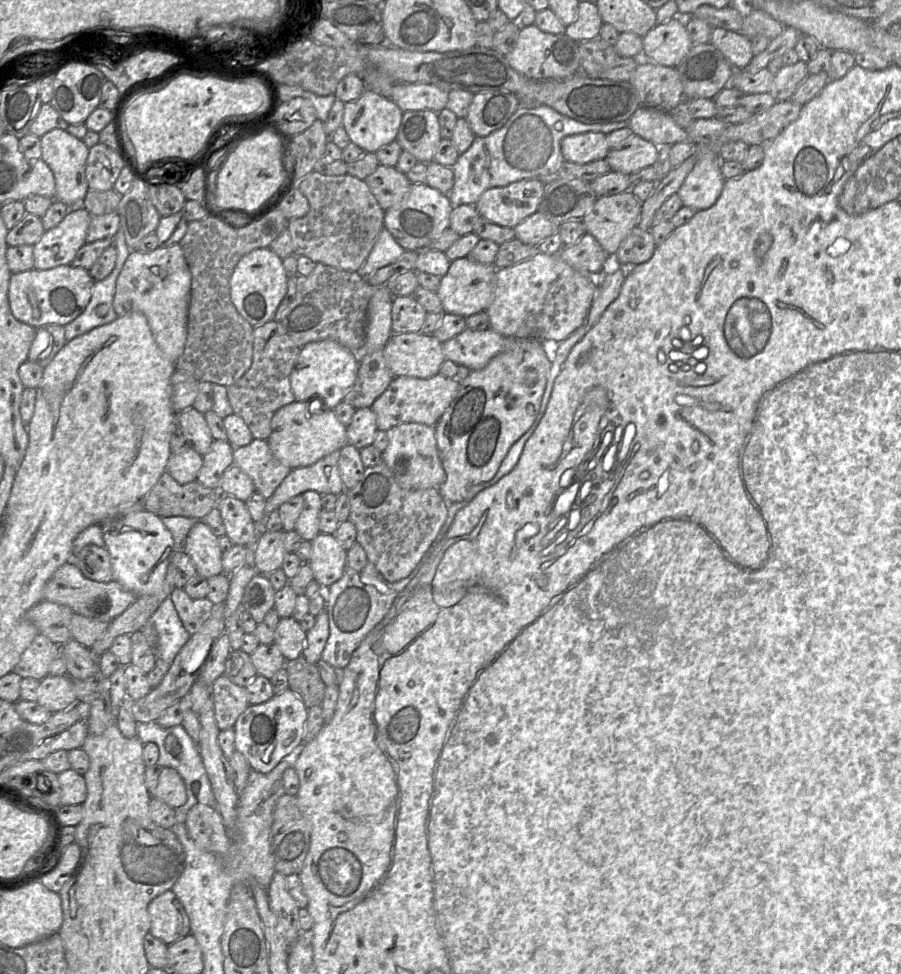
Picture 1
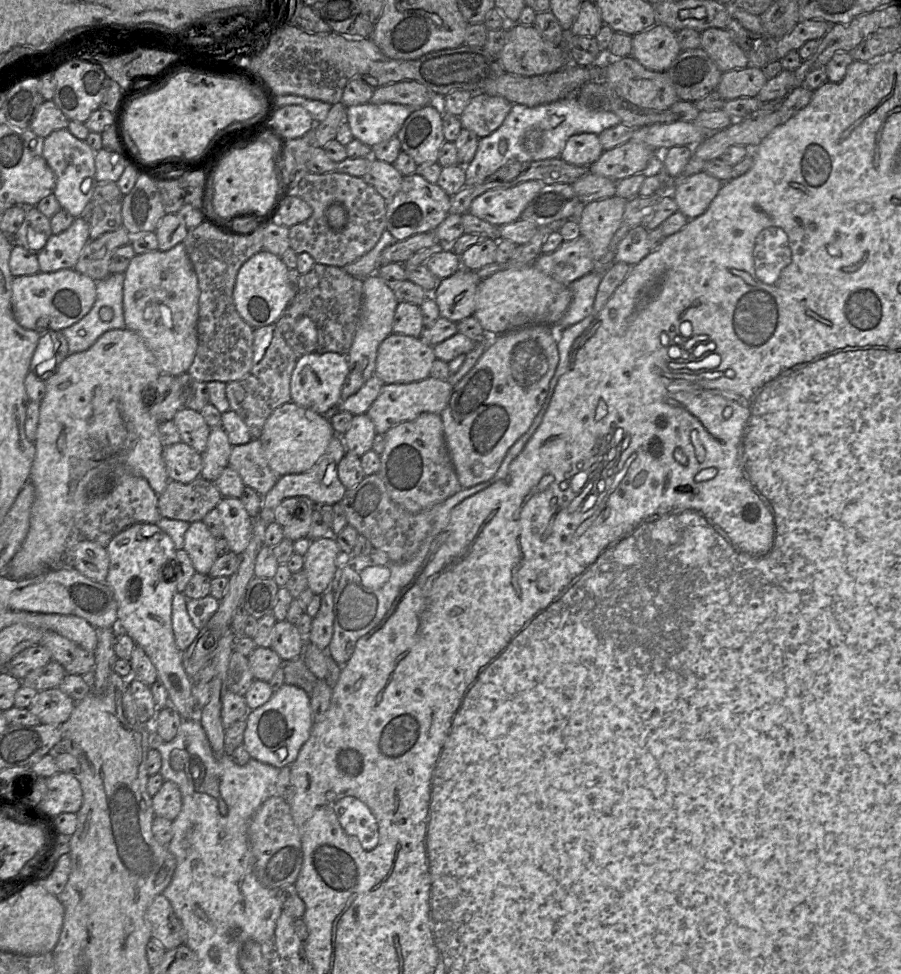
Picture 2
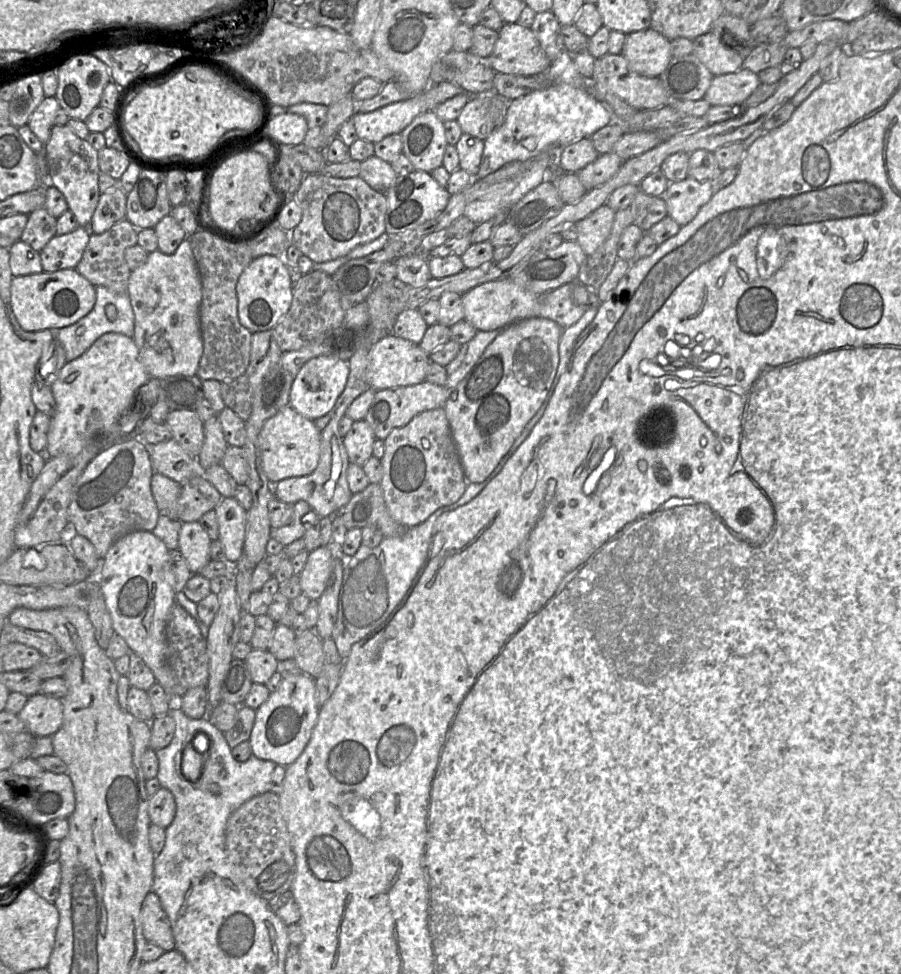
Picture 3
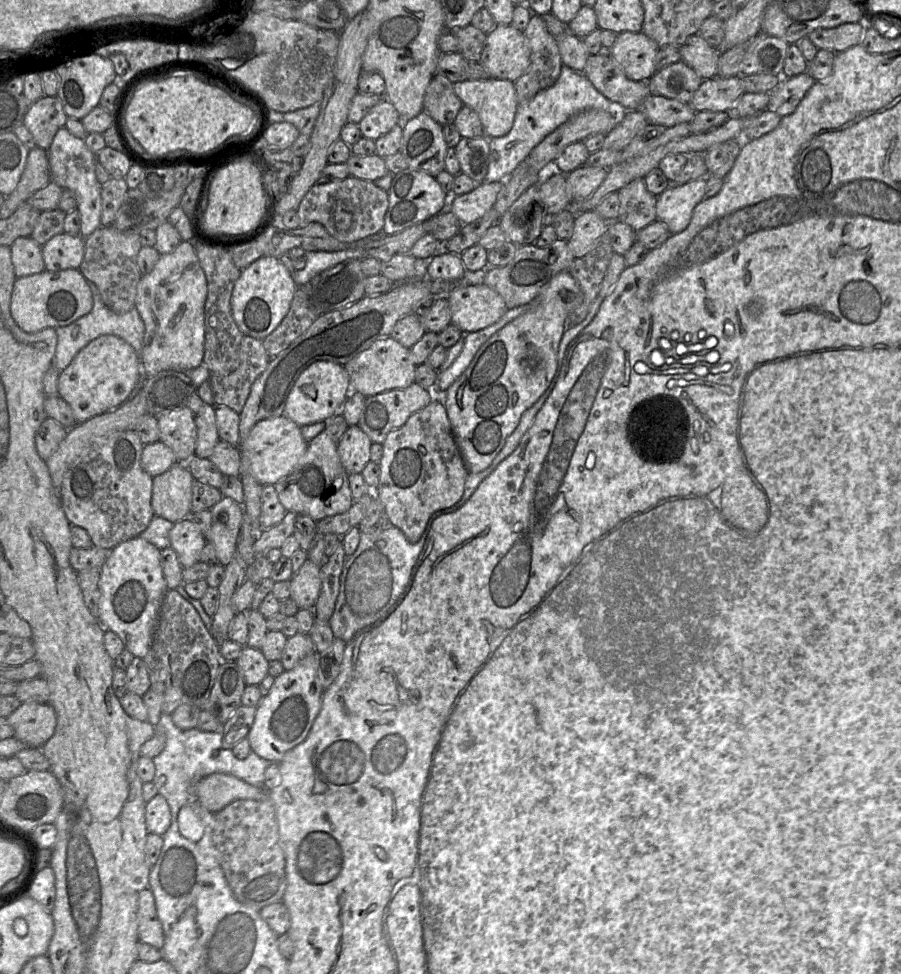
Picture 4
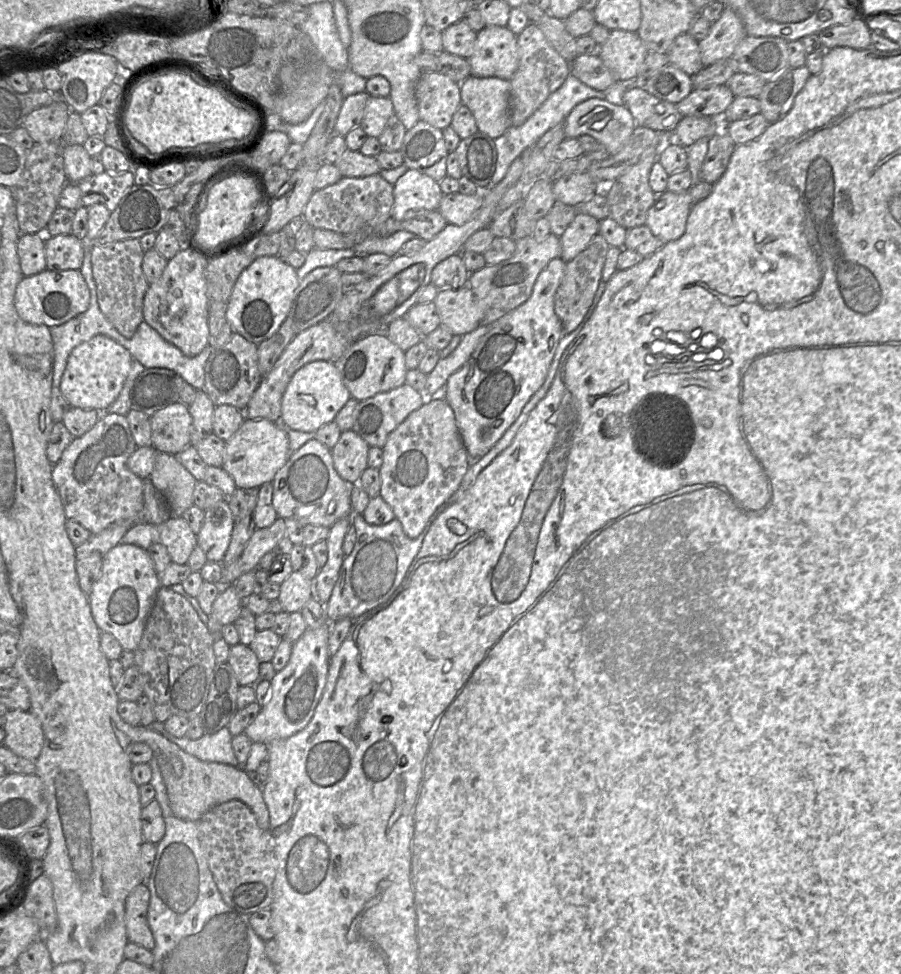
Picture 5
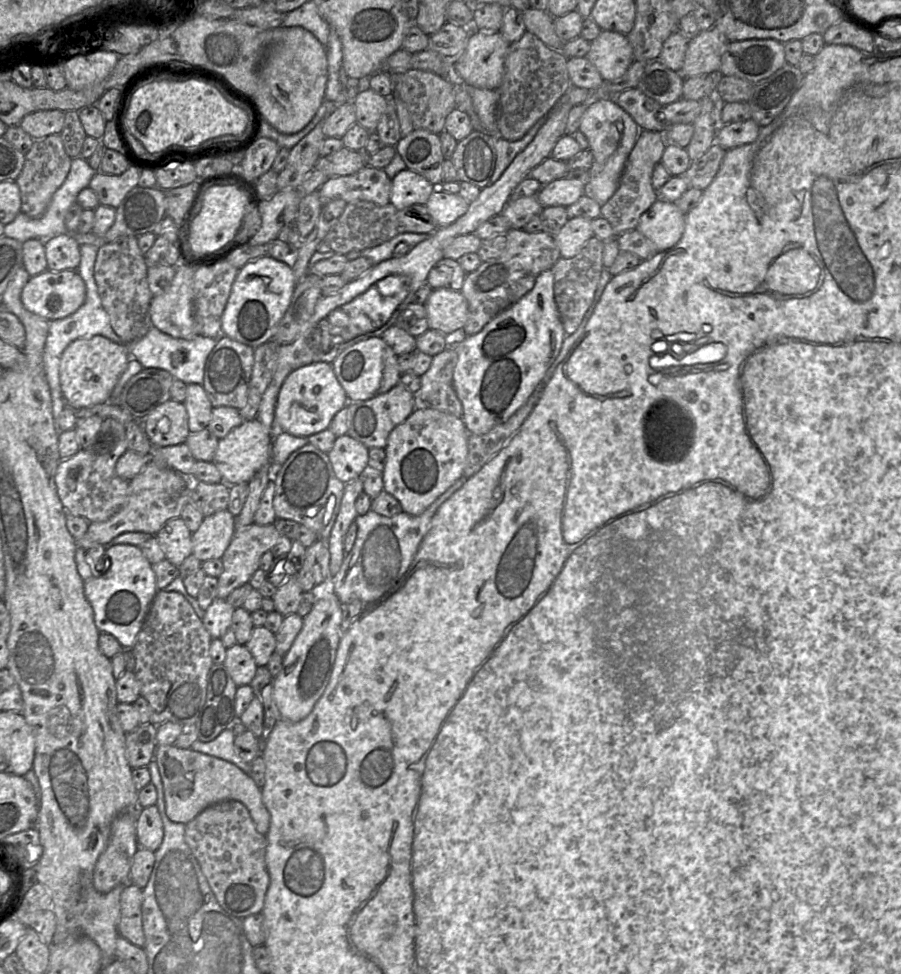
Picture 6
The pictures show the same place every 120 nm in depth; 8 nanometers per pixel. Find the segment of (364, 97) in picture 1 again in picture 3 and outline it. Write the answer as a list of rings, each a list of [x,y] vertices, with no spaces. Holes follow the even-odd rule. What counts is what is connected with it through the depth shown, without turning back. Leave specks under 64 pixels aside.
[[[453,82],[430,84],[426,90],[414,97],[388,104],[372,112],[355,112],[351,120],[359,139],[377,143],[388,135],[401,133],[415,117],[424,112],[433,111],[439,104],[461,92],[463,92],[462,89]]]

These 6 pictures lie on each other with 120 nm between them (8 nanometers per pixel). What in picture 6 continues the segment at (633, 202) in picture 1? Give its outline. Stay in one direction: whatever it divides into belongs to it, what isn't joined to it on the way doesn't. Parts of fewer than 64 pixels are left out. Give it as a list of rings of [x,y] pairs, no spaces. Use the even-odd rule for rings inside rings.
[[[584,217],[569,218],[560,231],[554,235],[562,258],[577,255],[587,241],[594,236],[591,220]]]

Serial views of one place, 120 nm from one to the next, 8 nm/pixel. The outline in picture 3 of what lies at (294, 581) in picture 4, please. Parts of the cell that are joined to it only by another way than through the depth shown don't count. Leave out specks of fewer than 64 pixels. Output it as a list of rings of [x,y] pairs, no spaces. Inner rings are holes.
[[[321,545],[310,551],[304,568],[299,574],[302,594],[317,601],[326,588],[331,574],[335,548]]]

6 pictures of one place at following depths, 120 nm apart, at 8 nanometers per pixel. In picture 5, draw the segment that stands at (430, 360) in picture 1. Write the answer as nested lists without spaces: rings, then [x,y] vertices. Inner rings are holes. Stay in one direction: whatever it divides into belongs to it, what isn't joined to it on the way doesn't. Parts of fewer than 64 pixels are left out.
[[[376,332],[360,338],[334,363],[352,398],[359,402],[378,393],[398,388],[406,382],[408,368],[406,366],[405,351],[393,343],[385,332]]]

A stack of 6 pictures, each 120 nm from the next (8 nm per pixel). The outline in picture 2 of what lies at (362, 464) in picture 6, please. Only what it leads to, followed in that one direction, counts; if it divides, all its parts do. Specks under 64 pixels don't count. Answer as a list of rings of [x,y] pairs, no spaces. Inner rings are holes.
[[[365,413],[353,416],[348,431],[341,437],[347,452],[361,458],[366,452],[372,450],[376,434],[373,422]]]

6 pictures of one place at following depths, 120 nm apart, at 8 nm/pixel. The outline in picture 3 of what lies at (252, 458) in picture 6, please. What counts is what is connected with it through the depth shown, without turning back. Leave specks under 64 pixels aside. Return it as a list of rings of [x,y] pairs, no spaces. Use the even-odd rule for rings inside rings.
[[[290,405],[267,419],[259,434],[259,444],[262,468],[268,480],[274,485],[286,478],[311,474],[320,458],[321,432],[313,420],[301,415]]]

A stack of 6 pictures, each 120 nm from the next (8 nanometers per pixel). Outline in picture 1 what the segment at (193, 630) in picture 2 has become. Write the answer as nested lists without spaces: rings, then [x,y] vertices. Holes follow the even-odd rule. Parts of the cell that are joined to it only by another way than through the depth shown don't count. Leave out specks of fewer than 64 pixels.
[[[170,597],[159,605],[148,621],[157,634],[154,647],[157,661],[169,667],[191,635],[184,628]]]

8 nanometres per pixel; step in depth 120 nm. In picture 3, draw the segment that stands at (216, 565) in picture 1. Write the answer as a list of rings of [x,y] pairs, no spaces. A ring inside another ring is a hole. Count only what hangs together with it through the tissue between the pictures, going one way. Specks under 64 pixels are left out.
[[[198,521],[182,523],[178,550],[182,553],[192,574],[198,574],[211,560],[210,544],[211,539]]]

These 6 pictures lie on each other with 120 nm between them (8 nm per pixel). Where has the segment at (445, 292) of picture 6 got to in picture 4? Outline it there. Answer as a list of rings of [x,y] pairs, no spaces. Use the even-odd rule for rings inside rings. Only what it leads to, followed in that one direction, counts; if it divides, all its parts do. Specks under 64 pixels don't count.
[[[460,284],[445,296],[450,306],[451,324],[463,333],[494,324],[508,310],[503,298],[486,284]]]

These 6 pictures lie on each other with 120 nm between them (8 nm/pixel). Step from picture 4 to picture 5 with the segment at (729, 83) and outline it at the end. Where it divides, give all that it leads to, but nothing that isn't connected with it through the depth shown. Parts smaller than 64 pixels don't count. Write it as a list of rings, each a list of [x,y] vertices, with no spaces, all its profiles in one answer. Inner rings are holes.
[[[716,85],[705,89],[693,89],[682,101],[676,104],[684,116],[722,117],[723,112],[732,103],[734,95],[727,85]]]

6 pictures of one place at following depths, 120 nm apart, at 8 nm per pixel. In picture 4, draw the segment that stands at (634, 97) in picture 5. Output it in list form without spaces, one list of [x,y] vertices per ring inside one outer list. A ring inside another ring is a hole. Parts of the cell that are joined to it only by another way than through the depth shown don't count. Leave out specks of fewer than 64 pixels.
[[[650,94],[639,110],[647,117],[649,123],[667,127],[684,122],[691,123],[696,114],[689,103],[656,94]]]

